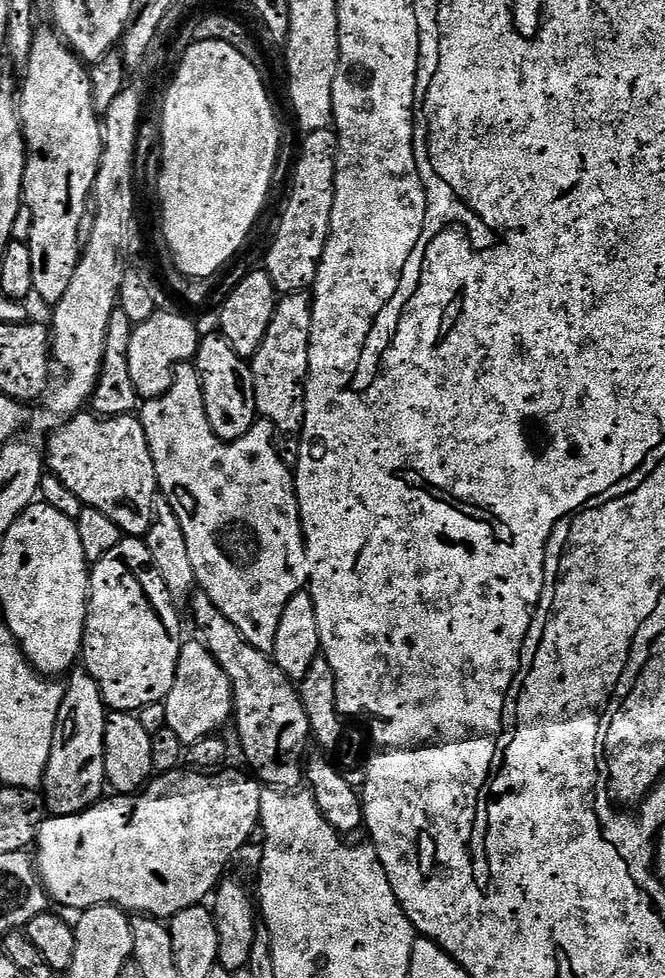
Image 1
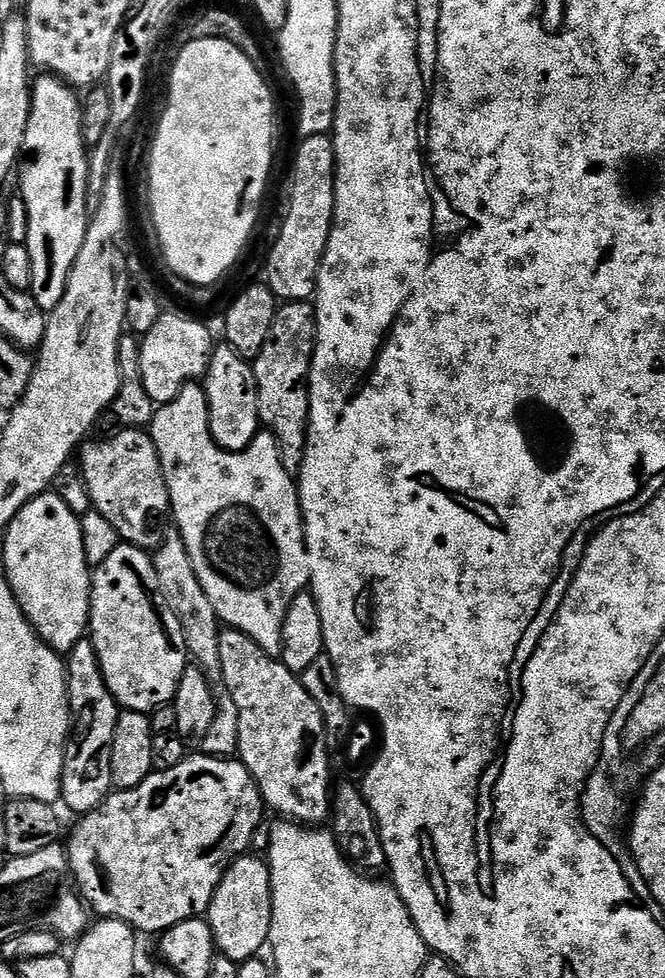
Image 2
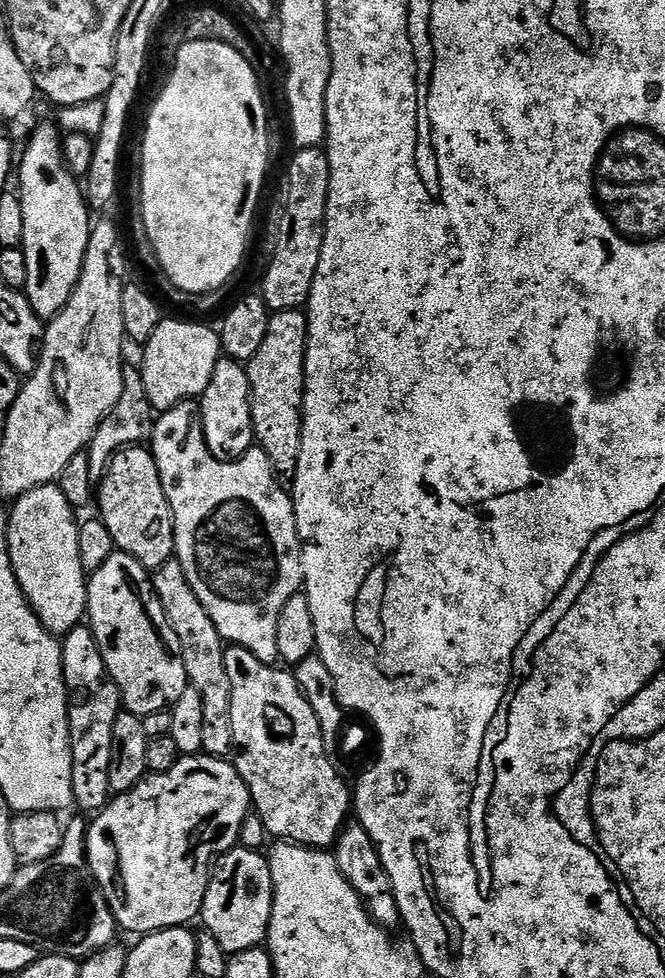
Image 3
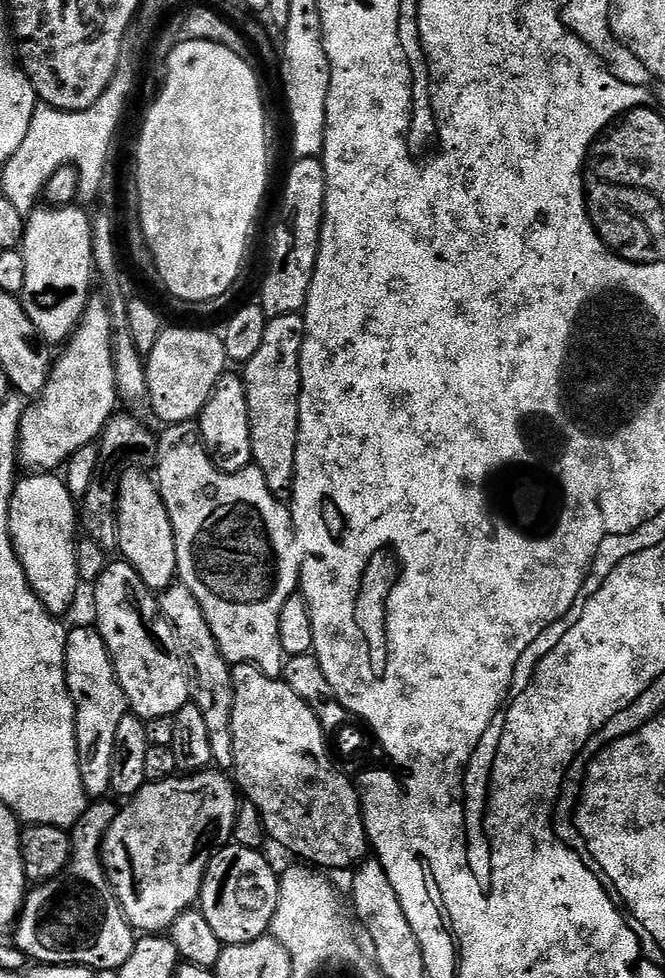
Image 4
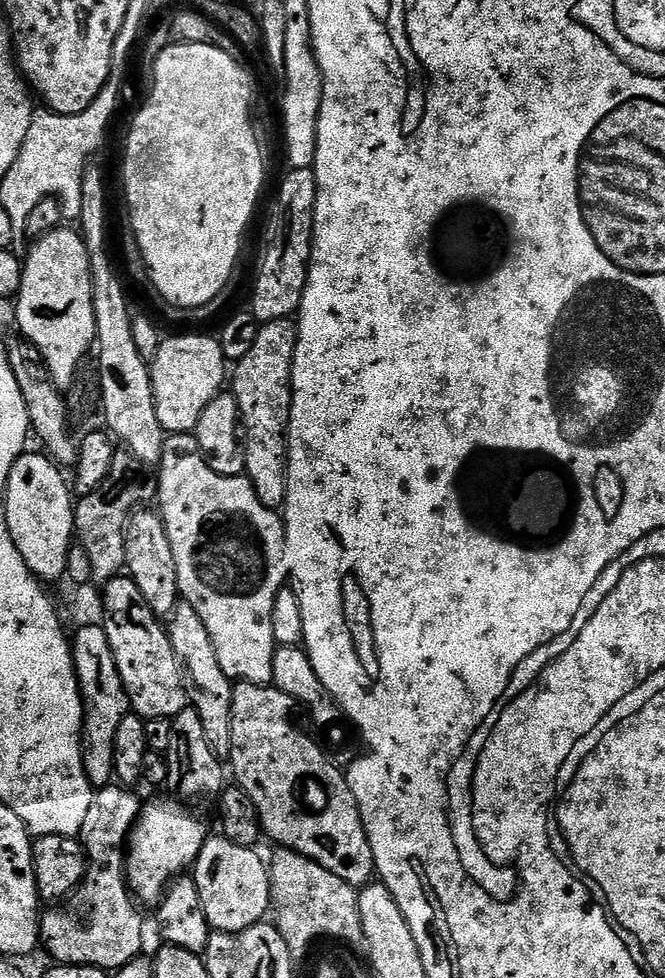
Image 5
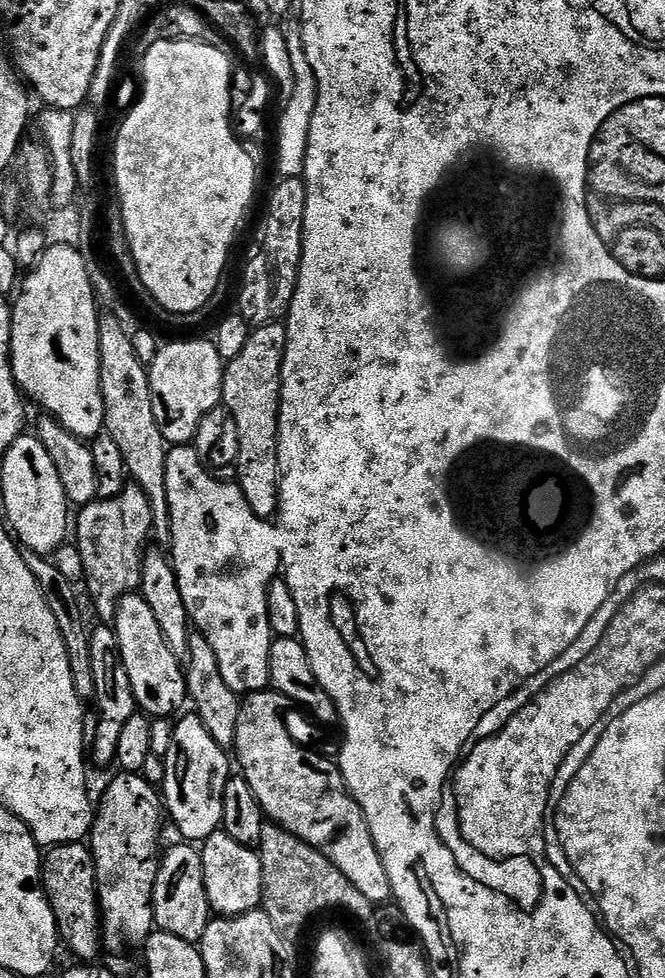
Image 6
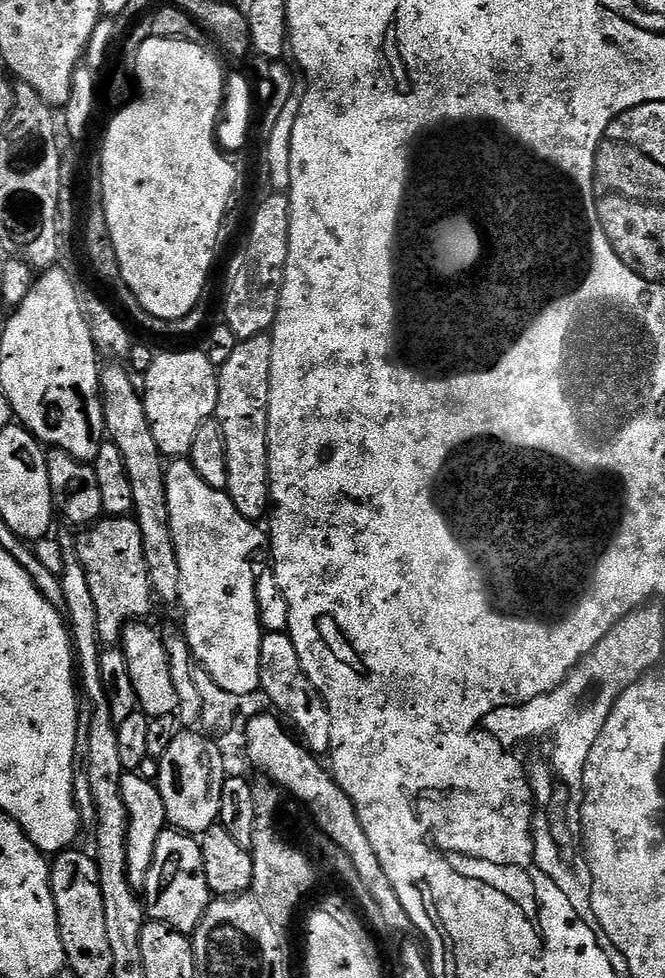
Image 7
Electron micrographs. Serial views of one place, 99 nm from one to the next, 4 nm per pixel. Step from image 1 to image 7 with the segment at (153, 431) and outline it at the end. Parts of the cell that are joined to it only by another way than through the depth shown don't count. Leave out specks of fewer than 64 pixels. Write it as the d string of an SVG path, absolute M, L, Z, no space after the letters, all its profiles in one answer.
M176 458L165 467L166 502L174 550L178 554L178 608L184 611L182 631L188 639L195 663L208 672L210 678L235 698L252 696L261 691L260 659L262 638L266 635L260 625L256 578L256 559L266 552L266 532L254 520L242 518L238 506L223 487L207 484L194 470L191 459Z

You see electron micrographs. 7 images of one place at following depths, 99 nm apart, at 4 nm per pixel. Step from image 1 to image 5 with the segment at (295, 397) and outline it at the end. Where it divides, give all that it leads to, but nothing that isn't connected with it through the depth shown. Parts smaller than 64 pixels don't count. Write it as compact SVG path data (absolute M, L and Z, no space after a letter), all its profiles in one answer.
M291 319L271 320L268 324L260 324L260 333L254 338L254 346L250 346L250 354L246 354L235 365L236 373L230 376L230 391L236 397L236 405L240 407L242 425L242 460L248 481L254 486L254 494L262 502L262 506L279 509L286 498L288 489L288 419L292 409L292 355L296 349L296 324Z

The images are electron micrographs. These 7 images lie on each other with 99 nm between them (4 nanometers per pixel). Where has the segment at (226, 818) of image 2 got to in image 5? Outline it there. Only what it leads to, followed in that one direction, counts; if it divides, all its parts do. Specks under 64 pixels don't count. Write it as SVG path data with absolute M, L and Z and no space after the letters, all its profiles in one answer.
M171 799L152 800L149 804L147 801L126 841L126 879L133 897L141 905L159 905L168 885L196 863L204 841L210 836L210 830L194 813L187 812L179 799Z

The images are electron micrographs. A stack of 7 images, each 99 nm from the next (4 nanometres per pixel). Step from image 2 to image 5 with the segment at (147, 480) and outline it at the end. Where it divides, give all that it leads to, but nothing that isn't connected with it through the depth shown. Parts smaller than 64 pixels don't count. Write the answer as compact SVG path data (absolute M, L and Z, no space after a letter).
M137 510L132 513L128 529L124 531L126 538L127 575L131 576L134 586L142 590L142 598L146 598L146 606L154 610L161 618L171 617L178 601L181 599L178 586L178 566L174 566L174 550L170 546L170 538L164 529L164 522L155 511Z

